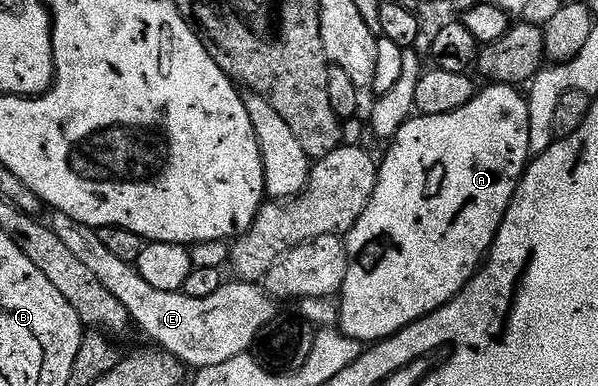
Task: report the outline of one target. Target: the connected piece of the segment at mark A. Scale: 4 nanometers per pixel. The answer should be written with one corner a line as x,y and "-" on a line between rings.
490,83
486,88
482,87
474,99
468,101
455,112
444,113
442,116
428,116
415,114
409,118
403,127
394,136
386,156
378,163
378,180
376,189
356,225
347,231
344,236
346,252
348,253
348,273
342,282
340,292
340,330
343,335
354,339
363,345
381,343
383,339
391,339
397,331
404,330
417,319
423,319
436,309
448,305
452,297
456,297
468,285
470,278
483,266
484,260
489,256
490,247
494,244
494,238
498,235
500,225
506,216
506,210
510,208
512,197
518,188
518,182
532,158
530,151
530,100
522,95
517,86
509,83

